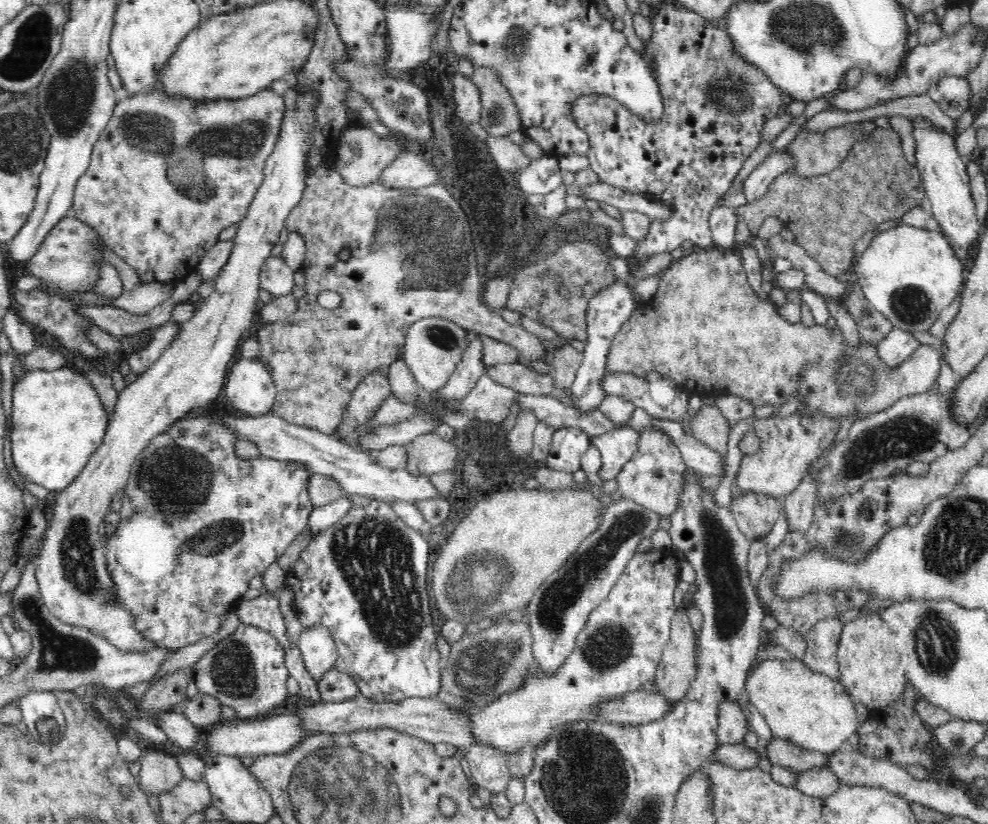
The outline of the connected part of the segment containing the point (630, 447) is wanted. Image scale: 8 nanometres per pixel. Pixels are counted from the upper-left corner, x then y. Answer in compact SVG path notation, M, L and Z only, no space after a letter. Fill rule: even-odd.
M632 425L626 427L613 428L609 434L602 434L592 437L598 445L601 453L601 462L598 472L595 472L602 481L616 478L616 474L622 470L626 460L631 460L637 448L639 439L638 430Z

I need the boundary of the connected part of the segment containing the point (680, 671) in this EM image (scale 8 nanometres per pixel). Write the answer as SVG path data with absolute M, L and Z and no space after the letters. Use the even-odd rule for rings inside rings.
M686 606L671 618L671 633L666 643L654 682L670 699L680 700L695 673L697 635L686 615Z

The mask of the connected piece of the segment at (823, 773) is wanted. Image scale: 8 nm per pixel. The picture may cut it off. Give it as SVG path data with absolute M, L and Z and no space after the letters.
M826 766L812 767L798 773L796 788L812 796L825 797L840 785L838 777Z

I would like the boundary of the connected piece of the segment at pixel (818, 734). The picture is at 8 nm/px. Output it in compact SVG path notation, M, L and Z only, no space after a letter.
M800 657L760 658L747 668L744 694L772 731L794 745L827 753L846 744L859 723L855 702L838 678L812 670Z

